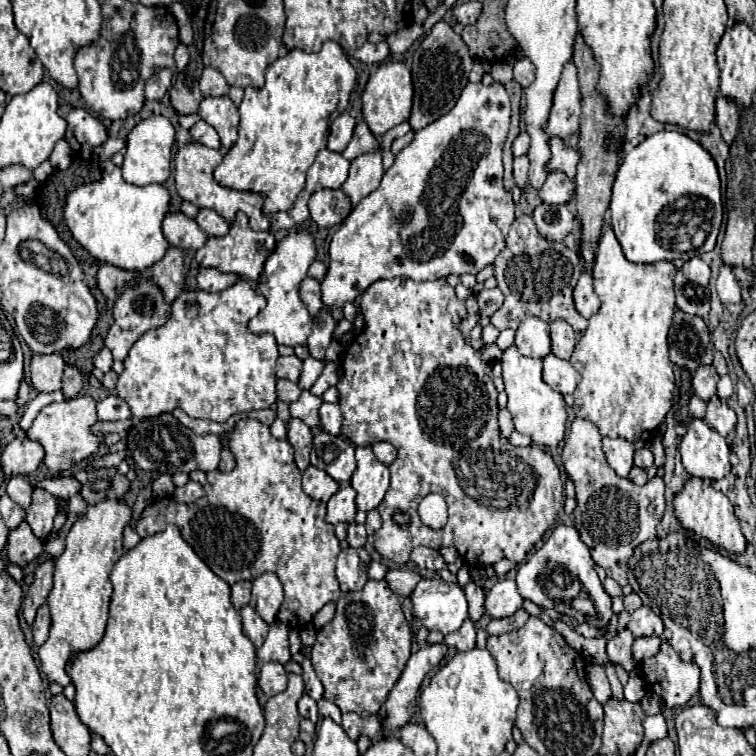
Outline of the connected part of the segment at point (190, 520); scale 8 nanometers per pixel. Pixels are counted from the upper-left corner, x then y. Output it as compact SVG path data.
M240 418L232 430L220 434L220 442L234 454L234 470L210 472L204 486L204 496L196 500L196 504L178 504L172 498L150 502L142 518L136 522L136 532L140 538L146 538L162 532L168 524L176 524L194 552L208 564L214 574L218 574L228 584L238 580L254 580L264 572L274 572L286 586L284 608L280 610L278 620L292 630L302 630L312 622L314 614L324 604L336 602L340 598L340 586L334 574L340 542L334 534L334 526L328 524L320 514L324 506L302 490L302 472L294 464L294 452L288 440L276 440L270 434L270 428L254 418Z

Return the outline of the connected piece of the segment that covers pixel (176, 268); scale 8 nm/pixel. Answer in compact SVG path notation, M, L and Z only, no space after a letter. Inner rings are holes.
M168 248L162 260L150 268L150 280L162 290L164 300L170 304L184 290L184 260L180 248Z

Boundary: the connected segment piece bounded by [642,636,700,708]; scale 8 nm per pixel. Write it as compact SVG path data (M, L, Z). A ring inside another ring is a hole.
M666 636L662 638L660 652L642 664L644 678L662 698L664 706L686 706L686 702L698 692L700 668L696 664L684 664L676 652L672 652Z

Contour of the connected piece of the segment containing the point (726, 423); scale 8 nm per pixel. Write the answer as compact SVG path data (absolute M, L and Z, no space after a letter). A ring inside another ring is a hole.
M714 396L712 400L708 400L708 408L704 414L704 422L716 430L720 436L728 436L728 432L734 430L736 426L736 414L732 408L728 408L726 404L722 404L722 400L718 396Z

